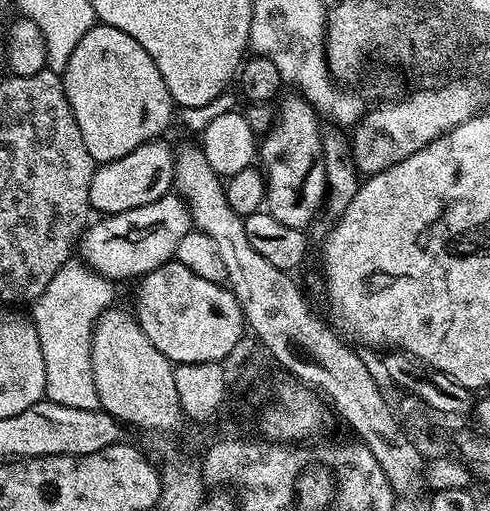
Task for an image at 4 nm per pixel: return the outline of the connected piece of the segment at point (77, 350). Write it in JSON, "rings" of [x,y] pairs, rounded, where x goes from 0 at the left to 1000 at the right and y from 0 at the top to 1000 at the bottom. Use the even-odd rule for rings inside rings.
{"rings":[[[145,509],[127,519],[122,532],[114,532],[106,548],[98,548],[98,564],[90,564],[76,591],[67,593],[65,628],[82,658],[82,689],[90,689],[94,779],[100,785],[131,791],[131,798],[202,800],[196,744],[188,728],[188,658],[204,616],[235,597],[233,568],[237,568],[235,554],[222,544],[204,540],[165,509]]]}

